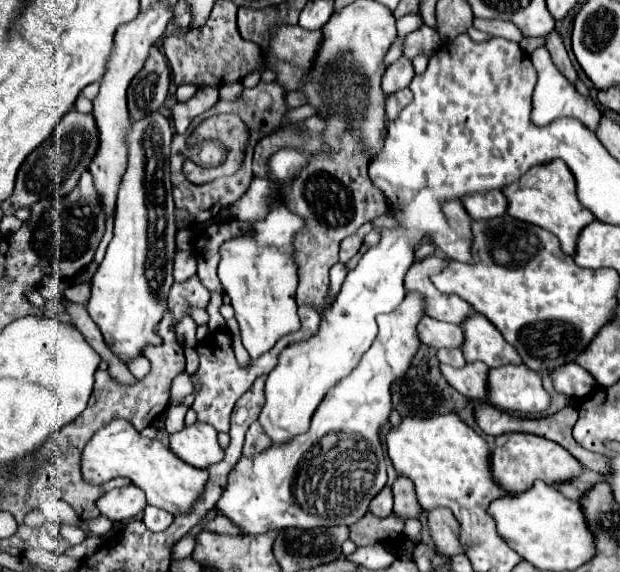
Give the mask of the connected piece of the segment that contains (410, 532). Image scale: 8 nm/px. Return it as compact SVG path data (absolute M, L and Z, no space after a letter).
M419 518L415 520L407 520L405 522L405 536L411 540L411 542L419 542L419 530L421 530L421 524L419 524Z

